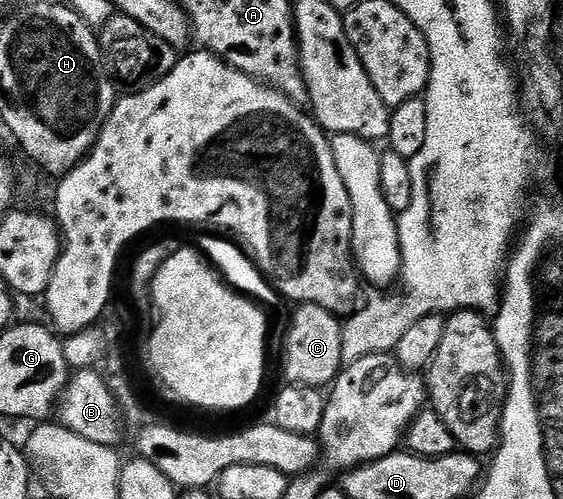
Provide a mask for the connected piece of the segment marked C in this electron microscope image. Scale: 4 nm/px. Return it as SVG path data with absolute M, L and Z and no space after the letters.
M299 304L290 321L290 330L286 333L286 358L282 369L286 372L286 381L291 385L307 385L313 389L322 389L334 384L338 374L344 368L342 359L342 326L337 313L328 311L319 305Z

